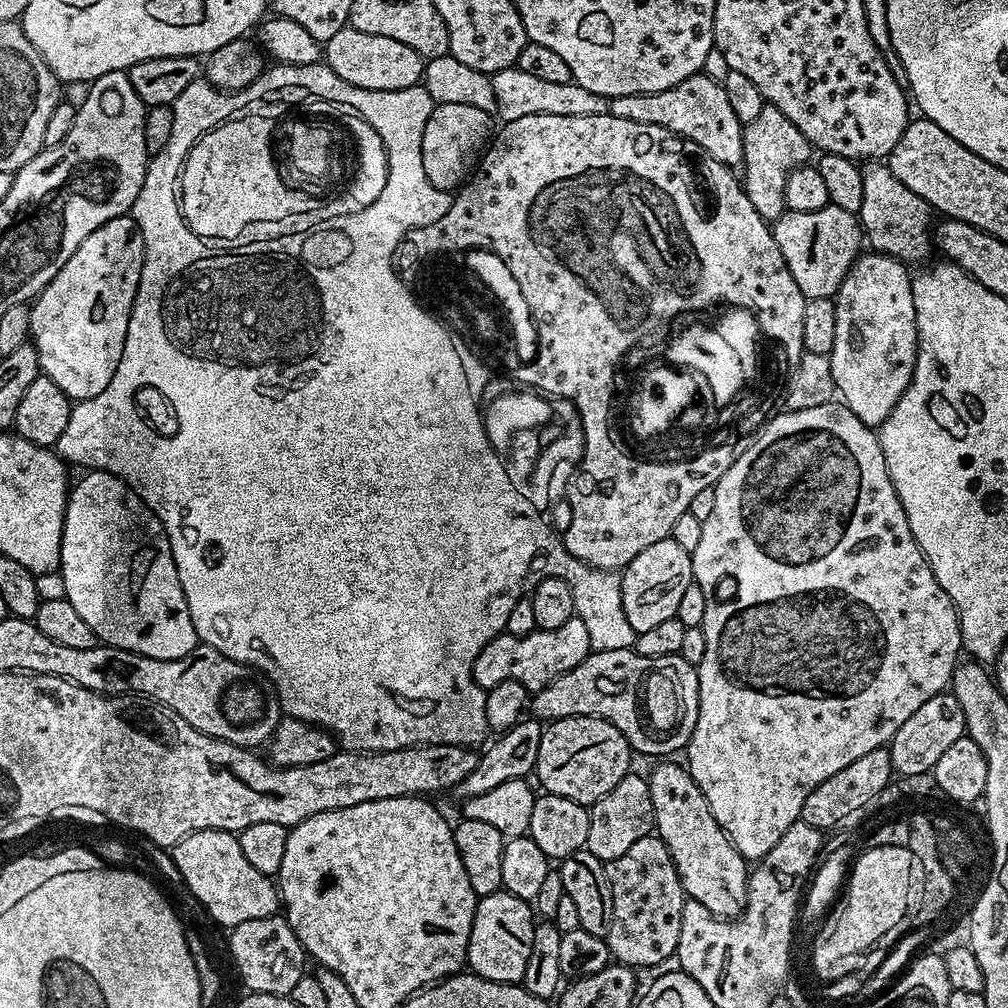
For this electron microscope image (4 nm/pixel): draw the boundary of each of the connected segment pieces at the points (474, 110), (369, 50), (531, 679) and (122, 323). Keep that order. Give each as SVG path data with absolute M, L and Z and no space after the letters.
M436 104L429 111L426 130L422 130L422 166L426 166L429 184L443 192L452 192L467 181L494 135L492 120L493 113L477 106Z
M345 26L334 34L326 42L328 48L324 52L323 59L338 74L338 78L346 78L354 86L362 86L366 90L402 90L403 88L414 88L421 83L425 71L425 59L418 54L418 50L410 50L410 46L403 42L394 42L394 38L382 38L382 34L362 34L362 30L354 30Z
M574 615L570 622L558 626L558 630L537 630L525 636L495 636L474 658L472 681L485 690L498 686L498 682L513 680L522 682L530 694L542 690L554 678L558 678L566 670L574 670L578 662L582 662L588 653L593 651L590 642L590 630L586 630L586 622Z
M131 215L119 216L98 226L98 230L94 230L94 234L90 234L86 242L82 242L82 246L74 250L74 254L70 254L66 266L62 266L62 270L54 274L54 278L40 291L39 296L31 301L28 309L30 342L36 348L40 371L50 377L69 400L79 402L94 398L102 394L102 390L106 390L106 385L110 383L110 378L114 378L114 370L118 370L126 342L126 330L143 261L144 239L140 227Z

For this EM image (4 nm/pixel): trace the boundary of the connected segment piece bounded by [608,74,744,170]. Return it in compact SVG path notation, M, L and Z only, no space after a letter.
M703 74L691 76L686 78L686 82L678 82L678 86L670 86L670 90L662 90L654 94L626 94L611 97L608 102L608 112L614 118L630 118L630 122L646 122L654 126L662 126L681 140L694 142L699 146L700 151L733 170L743 165L744 125L741 124L738 114L734 114L734 110L731 109L723 83L709 76Z

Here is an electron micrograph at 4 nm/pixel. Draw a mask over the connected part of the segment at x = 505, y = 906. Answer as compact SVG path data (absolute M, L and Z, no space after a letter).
M505 890L479 897L474 926L470 930L467 967L475 975L499 984L520 984L526 974L526 961L530 959L536 925L534 908L529 901Z

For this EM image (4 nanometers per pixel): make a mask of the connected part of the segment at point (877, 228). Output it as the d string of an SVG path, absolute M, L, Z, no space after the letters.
M868 162L862 167L862 210L858 214L863 235L872 243L871 251L893 256L895 260L924 260L934 248L934 217L929 207L918 194L908 190L891 173L887 163Z

